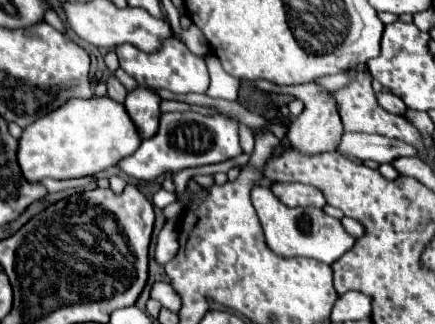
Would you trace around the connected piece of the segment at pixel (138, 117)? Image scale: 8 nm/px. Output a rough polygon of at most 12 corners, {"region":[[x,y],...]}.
{"region":[[146,87],[128,93],[124,107],[142,139],[158,131],[160,97]]}

